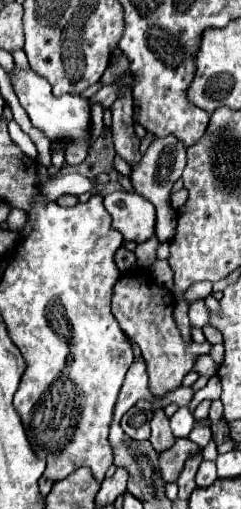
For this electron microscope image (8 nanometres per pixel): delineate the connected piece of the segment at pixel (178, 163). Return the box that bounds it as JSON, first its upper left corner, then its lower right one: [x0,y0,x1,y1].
[130,135,186,241]

